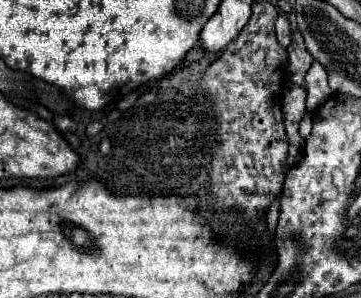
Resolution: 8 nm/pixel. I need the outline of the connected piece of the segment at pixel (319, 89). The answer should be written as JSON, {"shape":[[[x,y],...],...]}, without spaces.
{"shape":[[[312,63],[310,71],[306,73],[306,85],[308,85],[308,111],[318,109],[328,97],[330,97],[330,85],[326,69],[320,63]]]}

